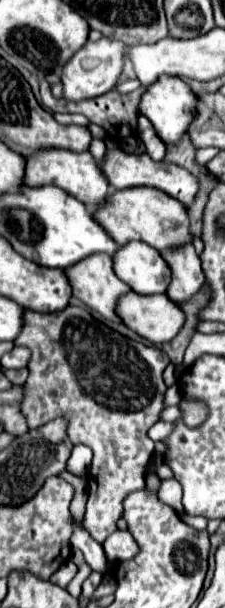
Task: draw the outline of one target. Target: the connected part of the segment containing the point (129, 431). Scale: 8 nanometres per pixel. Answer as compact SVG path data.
M68 306L60 312L32 312L24 310L24 328L16 336L16 346L26 346L32 352L28 370L26 398L20 406L28 420L28 428L38 428L56 416L68 416L68 436L72 444L86 444L94 450L88 476L88 504L84 516L84 528L96 542L104 542L112 532L118 530L116 522L124 514L124 496L144 488L144 474L154 456L154 442L148 438L150 426L160 420L164 410L166 384L162 380L164 368L170 364L168 356L154 346L130 340L120 332L108 328L104 322L96 320L86 308Z

